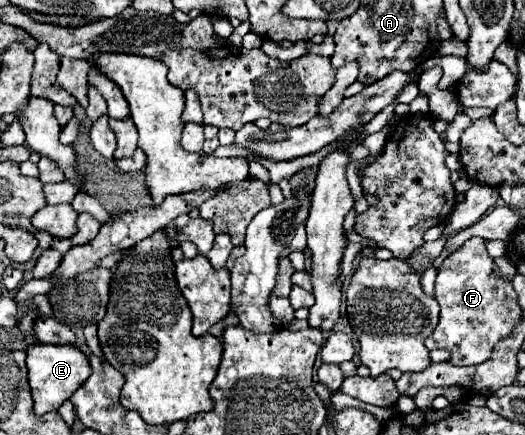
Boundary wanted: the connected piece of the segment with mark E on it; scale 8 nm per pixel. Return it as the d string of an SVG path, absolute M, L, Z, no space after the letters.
M31 344L27 348L27 368L29 368L29 384L35 402L35 414L45 414L57 410L69 396L89 378L91 366L89 358L73 344Z

